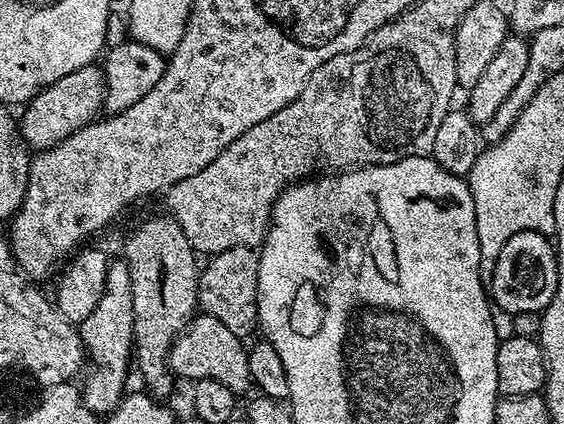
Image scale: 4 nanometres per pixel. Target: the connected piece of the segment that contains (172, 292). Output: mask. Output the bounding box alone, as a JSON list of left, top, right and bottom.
[122,213,198,397]

